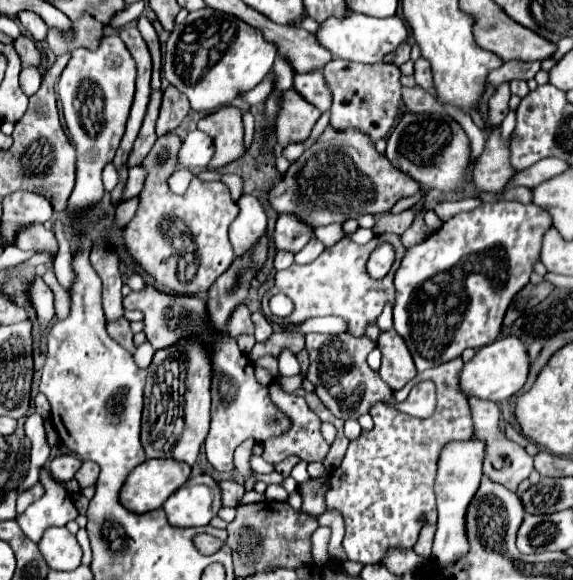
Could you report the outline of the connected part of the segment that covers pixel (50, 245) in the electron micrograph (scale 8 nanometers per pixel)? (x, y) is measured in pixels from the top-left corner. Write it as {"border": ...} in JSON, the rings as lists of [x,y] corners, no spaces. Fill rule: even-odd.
{"border":[[[36,223],[36,227],[24,227],[24,231],[20,231],[20,235],[16,235],[16,247],[24,249],[24,251],[30,251],[30,249],[36,249],[40,253],[48,251],[48,253],[52,253],[52,261],[58,251],[54,233],[48,231],[40,223]]]}

